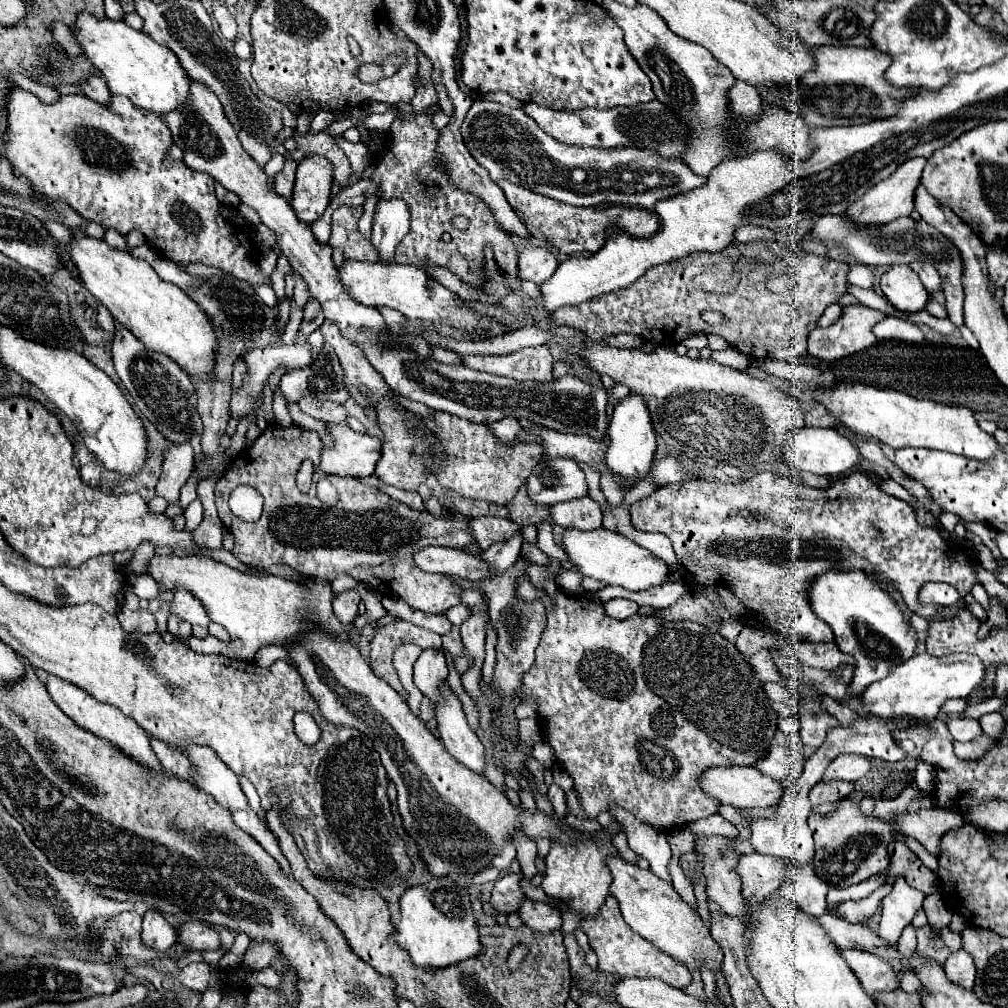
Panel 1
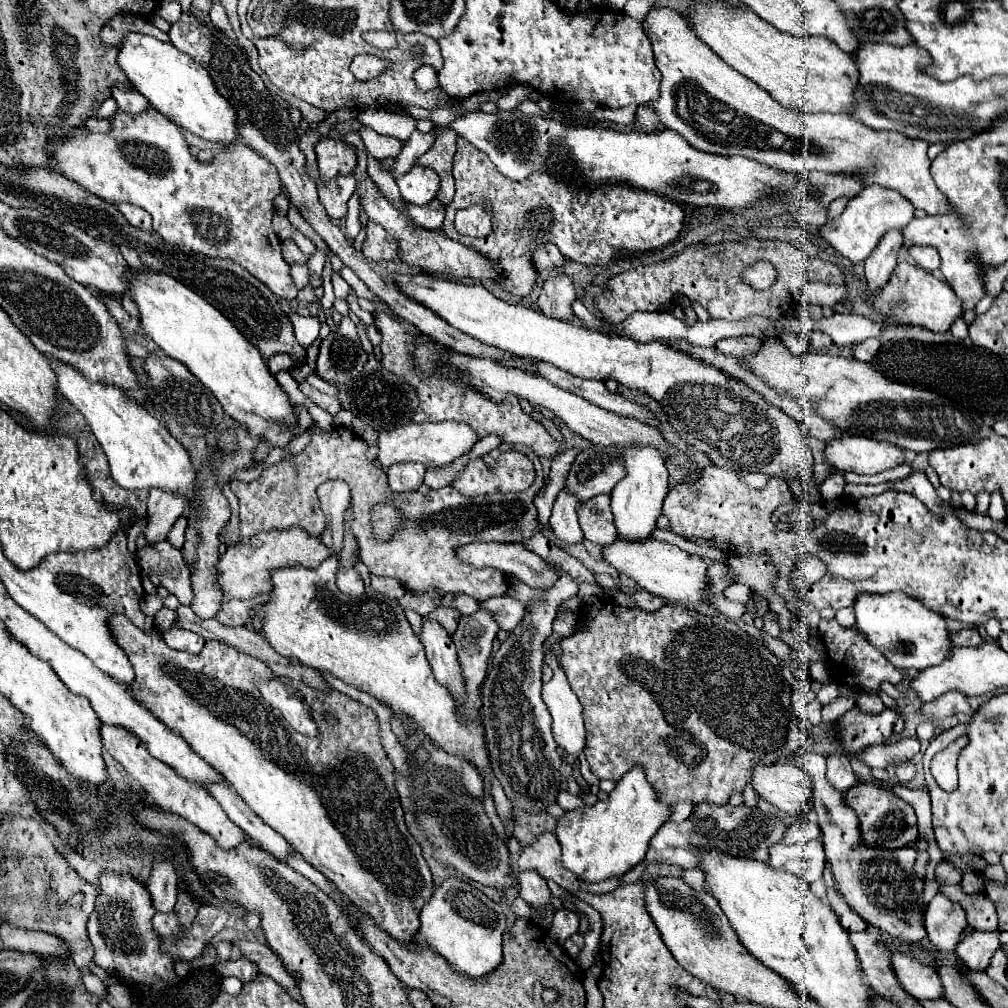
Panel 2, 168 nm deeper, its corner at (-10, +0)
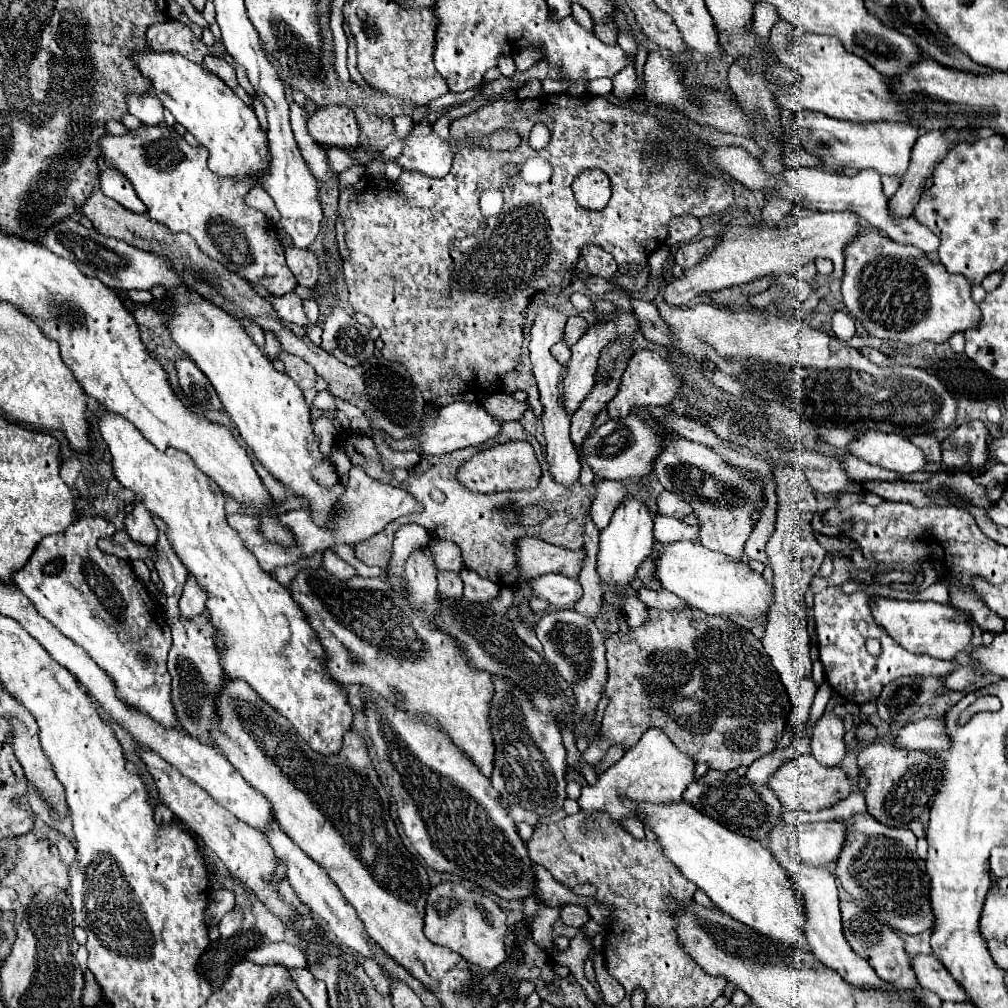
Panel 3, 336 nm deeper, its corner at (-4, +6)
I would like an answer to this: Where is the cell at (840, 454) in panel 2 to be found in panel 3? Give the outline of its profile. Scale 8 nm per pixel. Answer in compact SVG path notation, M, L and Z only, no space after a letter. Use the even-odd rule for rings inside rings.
M868 431L854 437L846 445L846 449L850 455L858 459L864 459L872 465L898 471L904 475L916 473L926 465L924 453L918 447L914 447L910 439L896 433Z

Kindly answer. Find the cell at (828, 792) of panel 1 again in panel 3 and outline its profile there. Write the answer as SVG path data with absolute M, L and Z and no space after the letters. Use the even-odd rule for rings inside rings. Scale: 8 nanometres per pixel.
M824 713L818 719L812 735L812 755L826 767L838 767L846 757L842 719L834 713Z

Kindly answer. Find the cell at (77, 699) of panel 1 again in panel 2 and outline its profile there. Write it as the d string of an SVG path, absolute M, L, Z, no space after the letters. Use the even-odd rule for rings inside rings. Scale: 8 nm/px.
M102 725L100 729L100 735L102 735L102 741L104 741L104 749L128 771L128 775L144 787L148 799L162 811L168 811L168 813L174 813L186 821L190 821L192 825L196 825L200 831L212 835L218 845L222 849L234 849L236 845L248 841L248 835L238 827L234 825L228 815L224 813L224 809L220 809L220 805L216 805L216 799L202 787L178 777L178 773L174 773L172 767L164 765L162 761L156 761L140 741L136 741L134 735L130 735L128 731L120 729L120 727L112 727L112 725Z

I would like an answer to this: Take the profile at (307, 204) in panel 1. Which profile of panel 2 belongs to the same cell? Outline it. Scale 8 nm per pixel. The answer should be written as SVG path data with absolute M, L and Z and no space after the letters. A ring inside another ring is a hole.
M324 137L316 143L316 157L322 179L326 181L336 175L350 175L358 163L354 147L330 137Z

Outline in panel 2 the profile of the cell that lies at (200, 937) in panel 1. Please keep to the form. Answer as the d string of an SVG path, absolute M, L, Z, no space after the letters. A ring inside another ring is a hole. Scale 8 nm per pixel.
M242 941L240 949L242 949L244 957L248 957L254 963L258 963L260 973L264 973L264 975L272 977L274 981L278 981L290 995L296 997L300 975L298 973L290 973L288 967L280 961L280 957L268 945L264 945L260 941Z

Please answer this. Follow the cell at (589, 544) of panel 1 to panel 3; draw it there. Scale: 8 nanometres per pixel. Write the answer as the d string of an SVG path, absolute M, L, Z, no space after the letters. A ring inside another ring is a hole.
M700 541L656 543L654 573L662 583L662 589L674 593L682 601L686 601L686 605L696 607L708 615L744 615L748 619L768 615L772 587L762 579L762 575L754 573L742 561L706 551Z

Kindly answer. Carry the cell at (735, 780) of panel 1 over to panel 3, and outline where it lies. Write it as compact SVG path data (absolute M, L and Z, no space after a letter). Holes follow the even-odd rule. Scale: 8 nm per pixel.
M798 755L790 761L786 761L782 767L778 767L770 779L768 789L774 791L778 801L788 811L820 811L826 807L832 807L840 799L848 797L850 783L846 773L840 767L824 767L820 765L812 755Z

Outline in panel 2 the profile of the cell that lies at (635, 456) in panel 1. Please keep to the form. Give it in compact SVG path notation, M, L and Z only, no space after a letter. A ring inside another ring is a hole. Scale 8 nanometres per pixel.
M628 445L624 455L626 477L616 483L612 495L612 513L618 537L624 541L644 541L656 529L656 519L662 515L662 501L668 493L668 471L664 457L654 447Z

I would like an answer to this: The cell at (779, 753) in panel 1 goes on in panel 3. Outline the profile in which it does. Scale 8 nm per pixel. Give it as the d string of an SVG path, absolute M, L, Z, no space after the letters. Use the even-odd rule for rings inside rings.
M868 813L852 815L848 819L838 819L838 823L846 827L846 843L836 859L834 875L840 879L844 891L854 899L854 903L866 909L870 915L874 915L880 923L892 927L894 931L916 935L930 929L934 923L934 915L930 911L930 901L928 901L930 877L926 875L924 859L920 859L916 853L916 835L910 829L886 827L876 819L872 819Z

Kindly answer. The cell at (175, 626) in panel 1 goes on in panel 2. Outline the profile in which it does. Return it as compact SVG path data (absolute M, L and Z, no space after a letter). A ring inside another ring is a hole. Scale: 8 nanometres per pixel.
M168 541L148 545L136 551L136 561L144 573L156 573L160 585L174 593L181 605L190 606L192 587L190 571L187 568L182 551L172 547Z

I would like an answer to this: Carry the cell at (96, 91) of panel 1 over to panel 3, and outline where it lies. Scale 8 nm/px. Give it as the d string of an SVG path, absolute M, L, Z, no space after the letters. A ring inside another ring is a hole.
M130 93L126 95L128 113L138 117L146 125L158 125L164 119L164 107L150 93Z

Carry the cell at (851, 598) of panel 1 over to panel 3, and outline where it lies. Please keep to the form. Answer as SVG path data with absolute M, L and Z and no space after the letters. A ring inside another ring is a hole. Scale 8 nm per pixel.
M872 595L870 611L876 625L882 627L888 633L888 637L892 637L900 647L916 655L954 659L960 651L966 651L970 645L970 637L972 637L970 623L962 619L952 607L934 601L904 601L904 599Z

